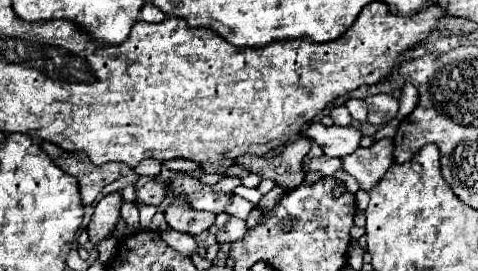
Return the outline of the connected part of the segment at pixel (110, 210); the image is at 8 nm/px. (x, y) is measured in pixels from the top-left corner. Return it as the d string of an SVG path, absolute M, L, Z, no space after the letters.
M118 191L108 193L98 201L86 229L90 242L98 243L112 233L116 221L120 219L120 205L122 205L122 195Z

